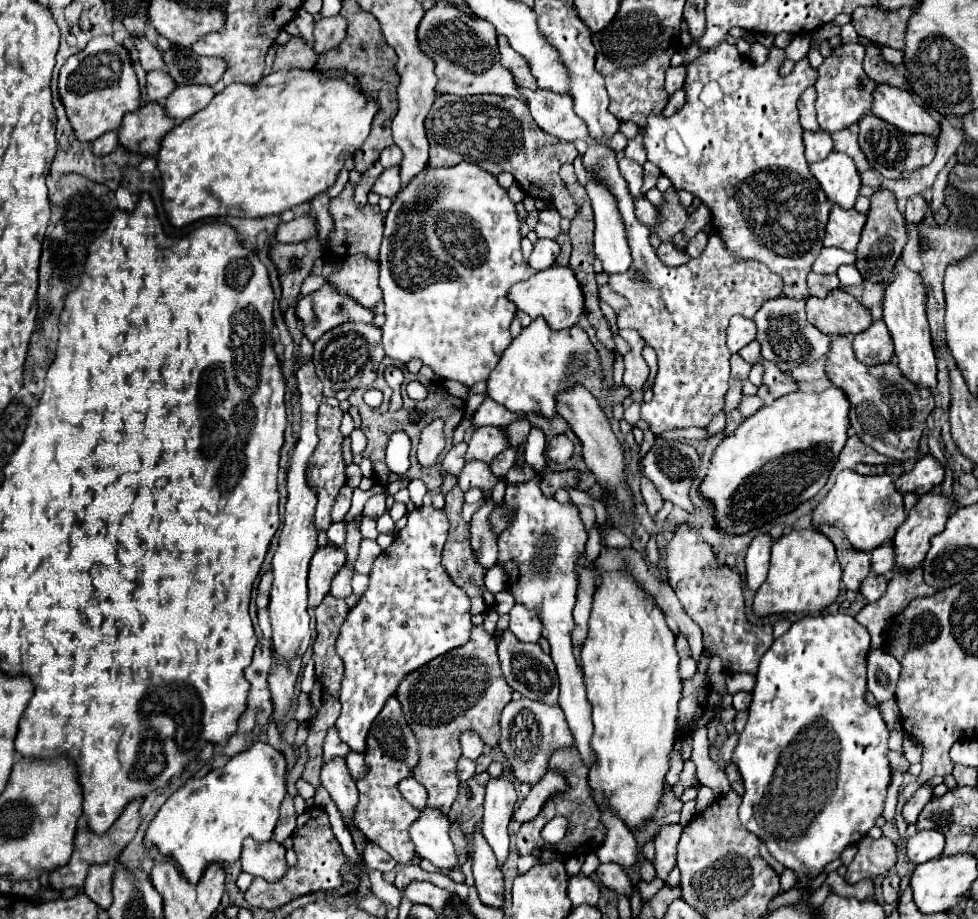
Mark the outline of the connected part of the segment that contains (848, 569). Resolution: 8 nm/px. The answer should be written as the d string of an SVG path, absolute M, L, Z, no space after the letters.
M823 526L823 528L819 528L819 532L823 532L837 548L837 558L839 558L839 564L841 564L841 570L843 570L841 582L845 584L845 588L847 590L859 590L861 580L871 570L869 554L851 548L849 540L835 526Z

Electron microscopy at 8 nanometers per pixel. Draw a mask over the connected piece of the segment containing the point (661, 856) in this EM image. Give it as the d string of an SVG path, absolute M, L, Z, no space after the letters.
M679 824L663 826L655 838L655 870L661 880L667 880L669 872L677 862L675 854L677 854L677 842L679 842L681 830L683 828Z

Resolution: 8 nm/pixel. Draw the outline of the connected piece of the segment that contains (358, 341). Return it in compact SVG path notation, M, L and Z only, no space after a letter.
M347 322L339 324L339 328L331 328L315 342L313 364L319 380L323 382L323 394L333 396L337 400L345 400L357 388L369 388L377 378L377 368L383 360L383 344L381 344L381 328L375 324L363 322Z

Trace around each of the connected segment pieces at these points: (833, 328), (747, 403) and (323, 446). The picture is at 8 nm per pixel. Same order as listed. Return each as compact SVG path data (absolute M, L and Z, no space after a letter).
M833 290L823 300L809 296L807 320L827 334L859 334L873 322L871 312L843 290Z
M743 395L737 409L741 412L744 421L746 418L757 412L762 406L764 406L764 402L757 395Z
M327 404L319 406L317 412L317 436L319 436L319 444L307 464L307 484L311 484L311 490L317 492L317 510L315 510L315 528L317 532L327 532L331 520L331 508L333 502L341 490L341 486L347 482L345 478L345 464L341 458L341 442L343 442L343 434L339 430L343 420L343 412L341 408L331 408Z

